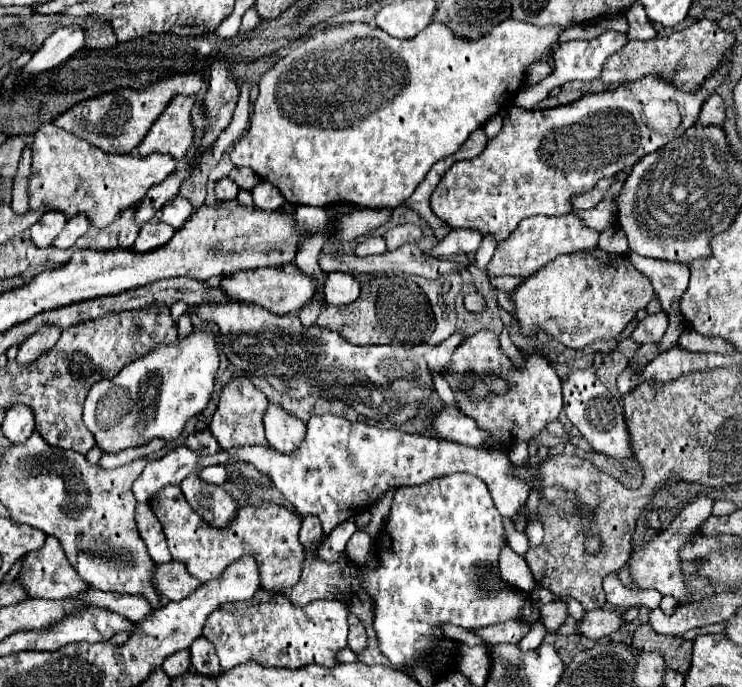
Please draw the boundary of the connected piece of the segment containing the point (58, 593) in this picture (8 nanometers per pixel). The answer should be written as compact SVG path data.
M47 536L45 544L37 552L29 552L23 560L23 570L19 574L19 582L25 586L27 594L31 598L49 598L49 600L65 600L71 596L77 596L85 590L89 590L89 584L85 584L75 568L69 564L69 560L63 554L63 548L55 536Z

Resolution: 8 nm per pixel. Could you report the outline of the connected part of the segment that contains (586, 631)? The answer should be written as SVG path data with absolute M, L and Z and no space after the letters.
M589 610L585 612L585 616L577 622L577 634L591 638L591 640L599 640L603 636L609 636L611 632L619 630L623 626L621 620L621 612L617 610Z

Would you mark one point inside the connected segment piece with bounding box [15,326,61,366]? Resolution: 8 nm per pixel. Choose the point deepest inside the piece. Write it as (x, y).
(42, 341)

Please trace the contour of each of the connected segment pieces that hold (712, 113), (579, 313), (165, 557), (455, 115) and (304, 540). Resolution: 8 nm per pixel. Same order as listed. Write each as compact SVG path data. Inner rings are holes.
M711 94L705 104L701 106L701 112L697 116L697 126L719 126L725 120L725 110L723 110L723 100L717 94Z
M595 248L589 252L557 256L557 260L549 262L545 268L541 268L541 272L535 272L533 276L523 280L511 292L511 302L525 336L537 336L539 332L545 332L567 348L583 348L595 340L615 340L621 330L635 318L637 310L645 308L653 296L655 292L649 284L649 278L637 272L627 256L605 254L603 250Z
M137 504L135 522L137 522L137 530L139 530L143 542L147 544L147 550L149 550L151 558L157 564L171 562L173 558L171 558L169 548L165 544L165 536L163 536L163 530L161 530L161 524L155 518L155 514L153 514L149 504Z
M507 18L503 24L497 24L491 34L479 38L479 40L463 40L453 36L445 24L433 22L429 28L421 30L415 38L409 40L399 40L383 32L381 28L371 28L367 24L359 22L349 22L341 26L333 26L327 30L319 30L305 38L297 48L293 48L285 58L281 58L271 70L267 70L261 80L259 80L259 94L257 100L253 102L253 112L249 118L249 128L245 136L233 146L231 150L231 162L235 166L247 166L251 168L261 180L267 180L275 184L281 194L287 198L289 204L299 206L329 206L329 204L359 204L359 206L385 206L385 208L397 208L401 206L421 184L425 174L431 170L431 166L451 154L455 154L461 144L475 132L477 128L485 126L485 122L495 116L503 104L511 104L513 98L517 96L521 88L521 80L525 76L525 68L537 60L541 60L551 44L557 42L559 38L559 28L557 26L547 26L547 28L537 28L533 24L521 22Z
M301 516L301 532L299 532L299 542L303 546L309 546L321 538L321 522L317 516Z

